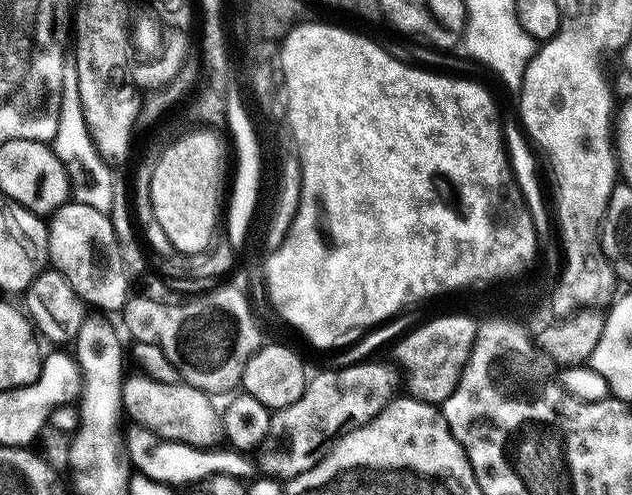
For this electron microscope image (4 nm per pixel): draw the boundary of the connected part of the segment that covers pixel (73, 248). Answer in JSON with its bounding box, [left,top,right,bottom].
[47,201,131,313]

